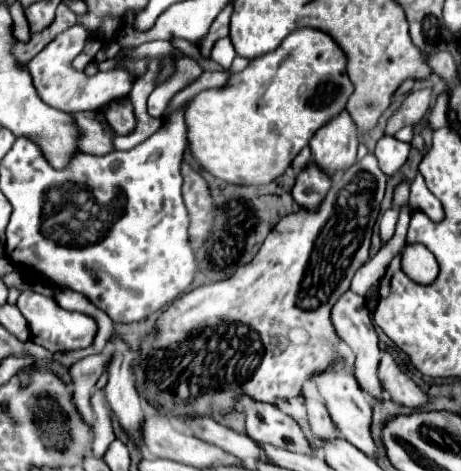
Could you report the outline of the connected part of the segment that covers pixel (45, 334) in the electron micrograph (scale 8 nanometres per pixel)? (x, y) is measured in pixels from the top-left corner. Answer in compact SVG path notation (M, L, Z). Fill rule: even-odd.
M24 290L16 302L18 310L22 312L22 316L28 320L30 332L32 332L32 342L46 348L48 352L64 352L64 350L80 350L80 348L88 348L94 342L96 336L96 320L92 316L86 316L82 312L70 312L60 308L54 298L32 292L32 290Z

